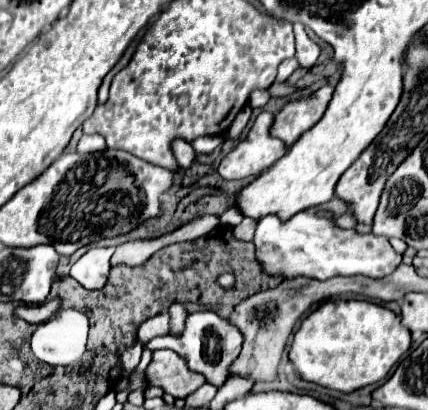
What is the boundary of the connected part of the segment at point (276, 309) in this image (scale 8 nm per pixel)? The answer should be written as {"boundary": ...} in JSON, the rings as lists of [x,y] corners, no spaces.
{"boundary":[[[288,278],[288,282],[282,282],[276,288],[260,290],[244,298],[244,302],[240,302],[238,306],[234,306],[228,320],[236,324],[236,328],[244,334],[244,344],[242,344],[240,356],[236,358],[236,362],[232,362],[230,374],[246,376],[254,382],[276,380],[280,358],[288,342],[288,336],[292,334],[294,324],[300,320],[300,316],[306,310],[310,310],[312,304],[332,296],[332,288],[334,288],[332,282],[320,282],[312,278],[310,280],[308,278]]]}

